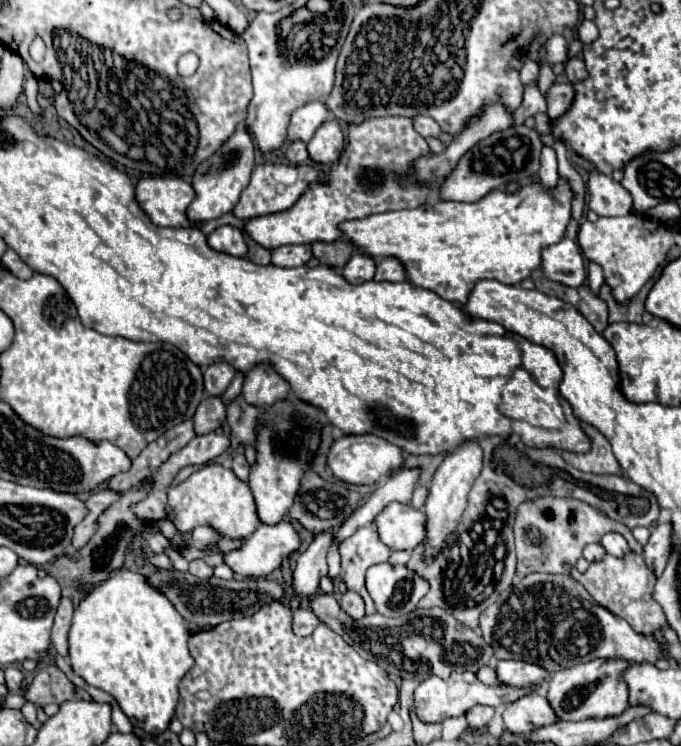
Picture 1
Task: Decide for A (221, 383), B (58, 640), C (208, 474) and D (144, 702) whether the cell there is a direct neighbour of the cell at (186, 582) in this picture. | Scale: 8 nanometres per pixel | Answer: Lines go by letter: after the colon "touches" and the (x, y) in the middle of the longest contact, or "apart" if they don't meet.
A: apart
B: apart
C: apart
D: touches (171, 602)

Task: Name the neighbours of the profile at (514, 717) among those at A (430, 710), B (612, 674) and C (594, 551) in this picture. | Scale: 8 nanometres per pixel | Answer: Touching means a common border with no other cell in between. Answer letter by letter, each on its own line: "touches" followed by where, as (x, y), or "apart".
A: touches (520, 696)
B: touches (551, 706)
C: apart

